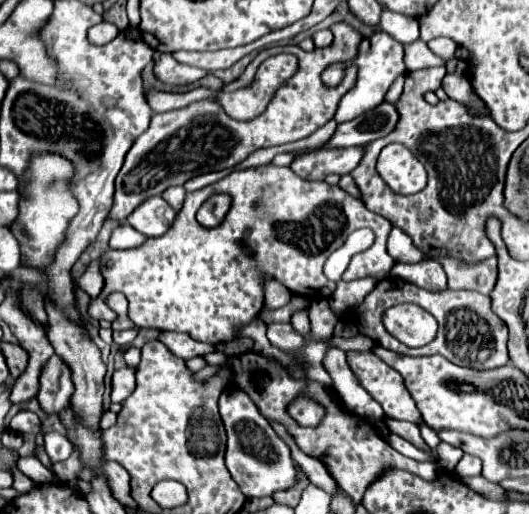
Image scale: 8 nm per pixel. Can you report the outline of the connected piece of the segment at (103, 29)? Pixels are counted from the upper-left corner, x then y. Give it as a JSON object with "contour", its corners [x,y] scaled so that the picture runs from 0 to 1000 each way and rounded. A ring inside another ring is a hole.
{"contour":[[[191,41],[191,45],[176,49],[176,53],[164,60],[164,68],[168,68],[168,80],[172,80],[176,88],[202,88],[206,80],[214,80],[214,76],[225,68],[225,60],[221,60],[221,53],[217,53],[214,45]]]}

